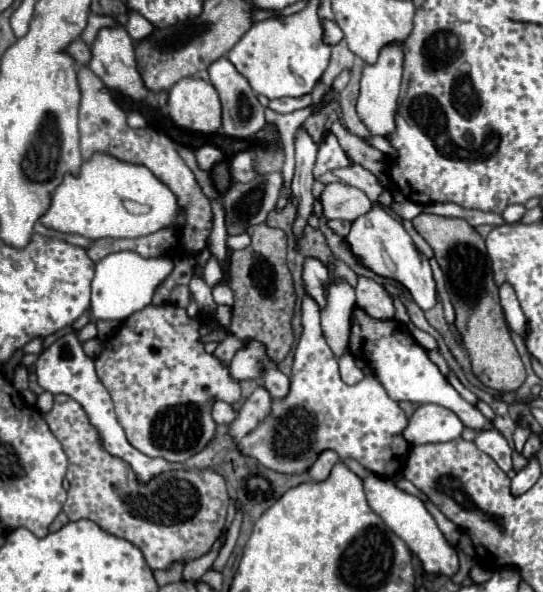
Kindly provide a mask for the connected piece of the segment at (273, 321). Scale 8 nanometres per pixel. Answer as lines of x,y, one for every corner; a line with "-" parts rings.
259,224
247,230
251,236
251,244
245,250
231,252
229,256
229,288
235,294
233,316
229,336
217,346
213,352
221,364
229,364
237,350
243,348
245,342
257,340
265,346
271,362
279,364
291,344
293,344
293,306
295,306
295,288
291,280
291,272
285,264
287,254
287,236
279,228
269,228
267,224

